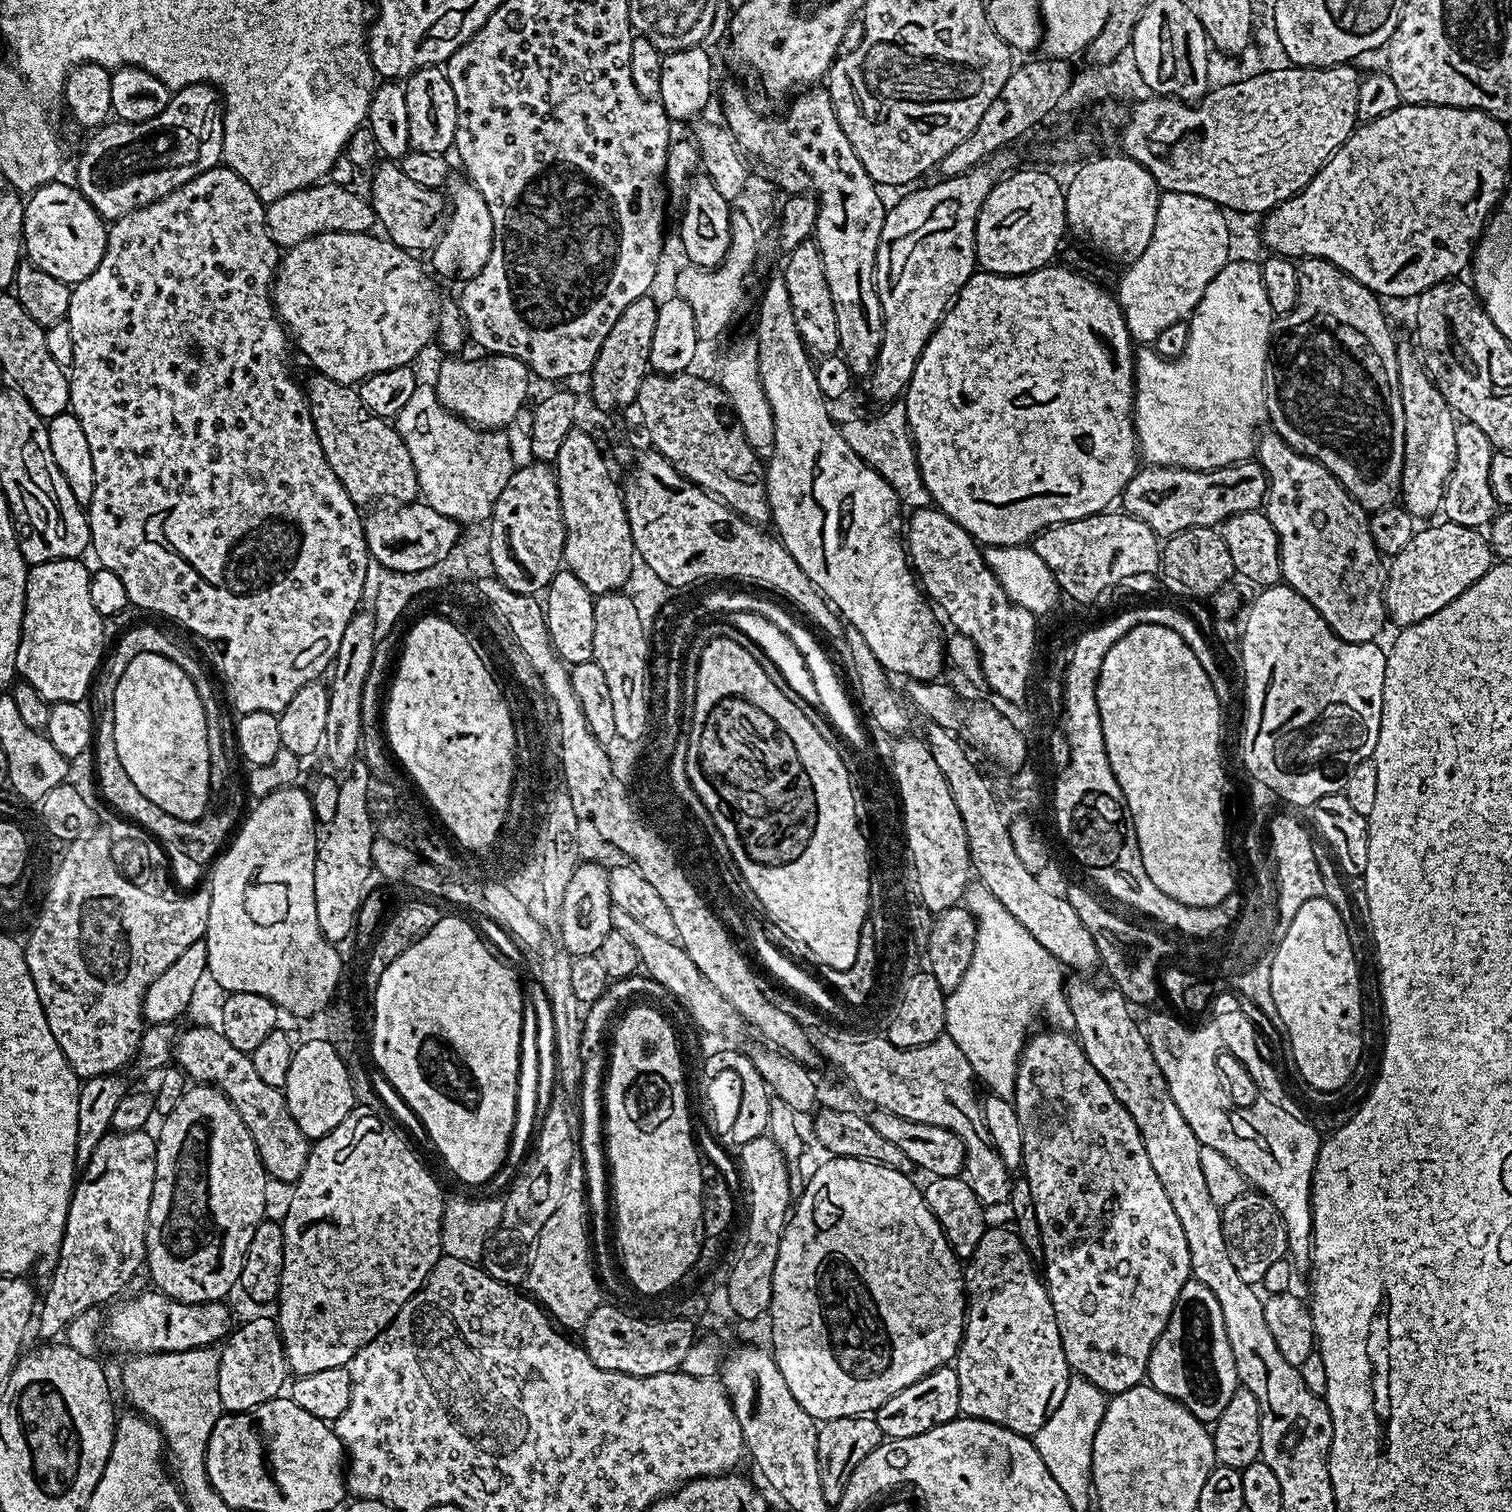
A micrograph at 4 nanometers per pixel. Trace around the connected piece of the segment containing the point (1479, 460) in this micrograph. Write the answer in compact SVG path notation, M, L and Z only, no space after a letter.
M1467 422L1457 423L1454 446L1456 457L1450 478L1444 487L1442 516L1447 523L1480 530L1491 524L1498 511L1494 490L1488 481L1494 449L1490 438L1486 438L1486 434L1478 430L1478 426Z

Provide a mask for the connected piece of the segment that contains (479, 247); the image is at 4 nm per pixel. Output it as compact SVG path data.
M459 178L449 179L446 184L446 204L450 211L446 216L444 233L430 253L431 271L437 277L445 276L448 280L463 282L474 278L482 266L486 266L486 258L490 258L490 250L494 242L494 222L490 222L490 210L486 206L486 198L478 194L471 180Z

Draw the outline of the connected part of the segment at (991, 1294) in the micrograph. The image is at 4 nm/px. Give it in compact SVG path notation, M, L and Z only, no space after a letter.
M985 1227L978 1250L967 1257L964 1268L966 1315L964 1337L956 1351L954 1367L958 1374L958 1402L961 1413L974 1420L994 1422L1017 1432L1019 1436L1035 1437L1066 1394L1070 1369L1062 1350L1054 1306L1050 1302L1047 1283L1030 1258L1026 1246L1011 1227Z

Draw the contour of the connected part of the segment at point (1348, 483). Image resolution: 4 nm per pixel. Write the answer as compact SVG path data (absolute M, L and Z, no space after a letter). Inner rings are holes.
M1304 258L1296 264L1296 273L1298 274L1296 305L1272 325L1272 339L1268 346L1264 379L1264 411L1267 423L1271 431L1277 432L1294 450L1326 466L1326 470L1330 470L1330 474L1363 506L1365 512L1371 514L1383 508L1393 507L1400 500L1402 458L1404 457L1404 411L1402 410L1402 394L1398 386L1397 337L1392 337L1392 332L1388 329L1388 320L1380 309L1381 301L1376 293L1347 276L1338 266L1325 260Z

